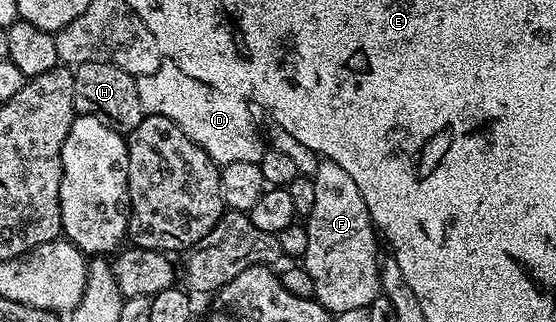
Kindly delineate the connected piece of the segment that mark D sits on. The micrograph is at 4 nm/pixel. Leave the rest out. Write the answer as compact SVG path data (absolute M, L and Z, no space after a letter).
M165 61L159 66L156 73L138 76L135 83L146 114L169 117L191 141L205 149L211 159L221 167L225 164L236 164L237 161L259 163L267 150L264 136L261 137L255 123L254 108L235 92L221 91L215 86L205 85L204 82L181 72L175 63L170 61Z

